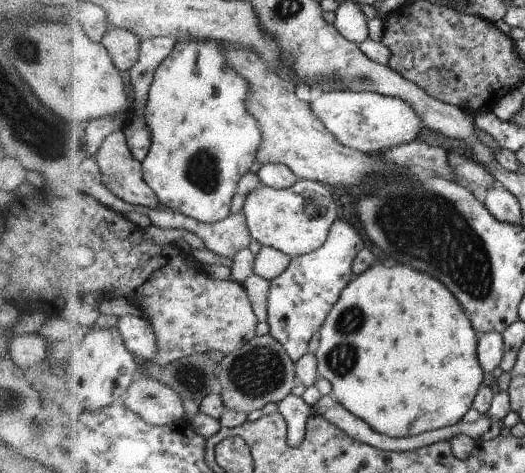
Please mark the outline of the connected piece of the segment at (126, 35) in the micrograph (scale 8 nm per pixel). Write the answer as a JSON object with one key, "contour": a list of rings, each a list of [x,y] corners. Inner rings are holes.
{"contour":[[[113,26],[107,31],[103,44],[109,48],[117,67],[130,71],[139,61],[142,41],[143,39],[129,29]]]}

